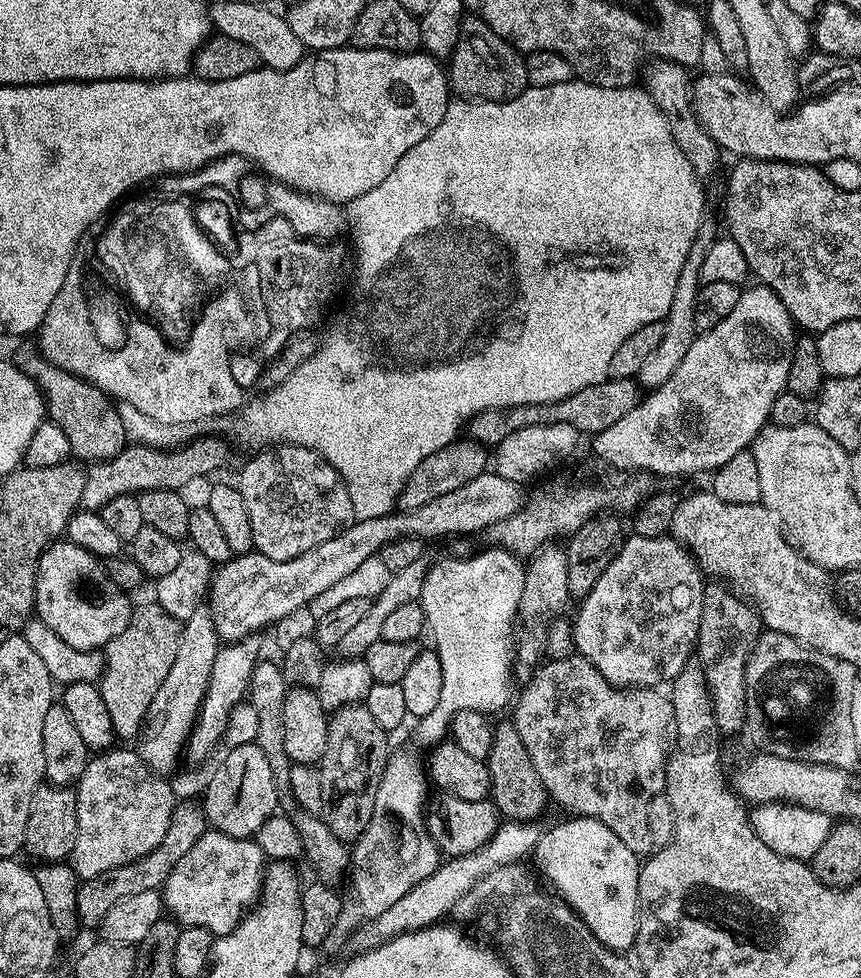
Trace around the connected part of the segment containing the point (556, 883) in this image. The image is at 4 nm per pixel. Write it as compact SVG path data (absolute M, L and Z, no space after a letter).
M570 819L543 833L534 851L536 864L541 874L553 884L551 887L571 905L598 942L613 952L627 953L636 943L641 861L600 820Z

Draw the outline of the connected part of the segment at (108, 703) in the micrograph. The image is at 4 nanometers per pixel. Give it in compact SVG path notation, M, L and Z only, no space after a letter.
M111 641L104 645L103 672L98 679L98 687L113 733L119 739L120 736L124 739L121 741L132 742L139 737L146 710L150 710L150 702L154 702L158 686L162 686L166 674L170 674L170 666L174 663L174 653L177 651L178 644L114 644Z

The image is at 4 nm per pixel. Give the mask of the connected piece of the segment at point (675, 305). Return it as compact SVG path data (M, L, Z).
M708 222L701 223L699 230L696 231L696 241L692 244L690 254L682 266L682 274L678 274L678 286L674 286L674 298L670 302L670 310L662 321L664 326L662 343L658 346L658 350L654 350L654 354L647 356L640 371L638 384L641 389L651 390L662 386L662 382L666 382L666 378L670 378L670 374L674 374L674 370L678 370L682 358L686 358L690 346L695 342L698 333L694 326L694 302L702 283L700 267L706 250L710 250L710 246L717 238L718 232L714 225L708 224Z

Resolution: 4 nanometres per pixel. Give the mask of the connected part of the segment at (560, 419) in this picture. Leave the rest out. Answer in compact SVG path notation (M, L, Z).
M606 379L601 384L586 386L586 390L578 390L578 394L570 394L553 404L523 404L513 408L491 408L473 416L466 425L467 439L473 444L495 446L502 438L514 434L514 430L522 430L526 426L539 424L565 424L574 426L581 434L595 434L614 426L622 414L626 414L638 403L638 384L635 379L614 380Z

